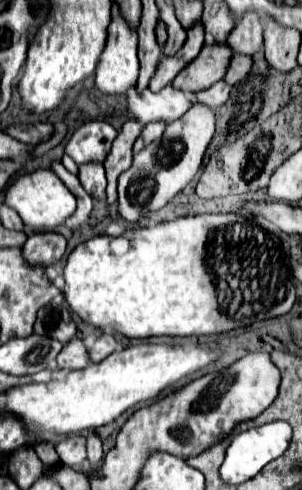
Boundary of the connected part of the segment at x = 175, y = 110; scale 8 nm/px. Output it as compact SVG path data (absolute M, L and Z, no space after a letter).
M167 86L163 88L163 92L157 94L153 94L147 88L143 96L139 96L139 92L131 88L131 92L127 92L127 104L129 104L129 112L141 124L155 122L155 120L168 124L181 118L191 108L191 100L183 92L173 90L173 86Z

